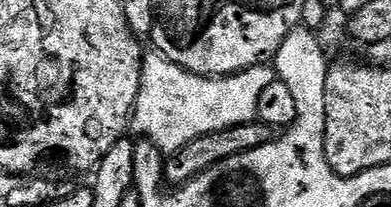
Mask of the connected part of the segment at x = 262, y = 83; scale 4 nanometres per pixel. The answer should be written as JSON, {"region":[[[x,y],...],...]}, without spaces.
{"region":[[[144,53],[141,88],[133,111],[133,130],[139,133],[140,139],[153,143],[163,155],[176,154],[189,144],[189,140],[256,121],[257,104],[265,88],[275,81],[275,67],[271,64],[250,66],[248,70],[225,74],[222,78],[209,78],[206,74],[190,74],[176,62],[170,62],[164,54]]]}

